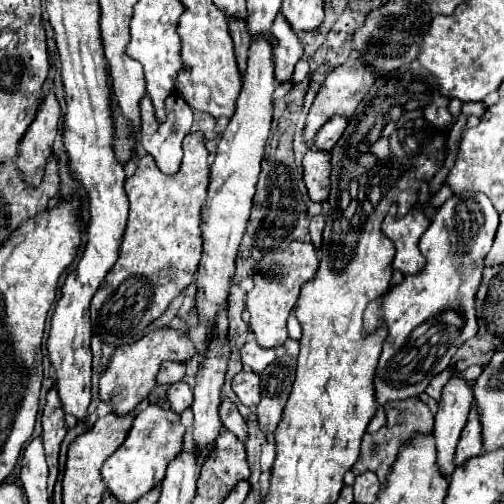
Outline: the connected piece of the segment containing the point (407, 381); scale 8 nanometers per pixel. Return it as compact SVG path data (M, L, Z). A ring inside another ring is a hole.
M473 192L473 194L451 196L451 198L437 210L437 214L431 218L431 226L429 226L427 232L421 236L419 250L421 250L421 254L425 256L425 266L423 266L423 270L421 270L419 274L405 276L405 278L401 280L401 284L397 284L397 286L393 286L393 288L389 290L387 296L383 296L383 298L379 298L379 300L375 300L375 302L371 302L371 304L367 306L365 316L363 316L363 334L373 334L383 322L387 324L387 338L385 338L385 342L383 342L383 352L381 352L381 356L379 356L379 364L377 364L377 370L375 370L375 382L373 382L373 384L375 384L375 400L377 400L379 406L383 406L385 402L391 402L391 400L405 400L405 398L413 398L413 396L423 394L425 388L427 388L427 384L429 384L439 372L443 372L445 368L449 368L449 362L451 362L453 354L459 350L459 346L477 334L475 294L477 294L477 288L479 288L479 282L481 282L481 276L483 276L483 268L485 268L483 262L485 262L487 252L491 250L491 244L493 244L497 226L499 226L499 214L497 214L497 210L493 208L493 204L489 202L489 198L487 198L485 194L475 194L475 192ZM453 316L455 316L455 324L449 324L449 318L453 318Z

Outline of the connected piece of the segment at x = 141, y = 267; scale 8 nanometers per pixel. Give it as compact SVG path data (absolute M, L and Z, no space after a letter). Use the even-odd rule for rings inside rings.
M189 134L189 136L183 140L183 152L185 152L183 164L181 164L181 170L179 170L177 174L173 174L173 176L163 174L163 172L155 166L155 160L151 160L149 154L147 154L147 156L143 156L143 158L139 160L139 166L137 166L135 174L125 182L125 194L127 194L127 198L129 198L129 220L127 220L127 228L125 228L123 242L121 242L121 248L119 248L119 260L117 260L115 266L109 270L107 278L103 280L103 284L99 286L99 290L95 292L93 302L91 302L91 332L93 332L93 336L99 336L103 344L115 344L115 346L117 346L117 344L127 344L131 338L135 338L139 332L143 332L155 318L159 318L159 316L167 310L169 302L171 302L185 286L189 286L189 284L193 282L193 274L195 274L195 270L197 270L197 266L199 266L201 244L203 244L203 242L201 242L201 210L203 210L203 202L205 202L205 198L207 198L207 186L209 186L209 166L207 166L207 156L209 156L209 152L207 152L207 148L205 148L205 144L203 144L203 136L201 136L201 134Z

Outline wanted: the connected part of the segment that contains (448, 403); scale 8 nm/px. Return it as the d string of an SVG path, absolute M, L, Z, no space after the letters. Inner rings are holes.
M453 376L443 386L443 394L439 400L439 410L435 414L433 436L437 442L437 458L443 474L451 474L455 470L455 446L459 442L461 430L467 422L469 410L473 406L473 392L465 378Z

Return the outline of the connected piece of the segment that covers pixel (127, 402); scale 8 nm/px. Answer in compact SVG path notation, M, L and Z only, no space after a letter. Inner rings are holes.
M157 328L151 334L143 336L141 340L127 344L123 348L117 348L107 370L103 372L101 380L99 380L99 394L103 402L113 404L113 412L115 414L129 414L137 404L141 404L141 400L145 396L149 396L149 392L155 388L155 376L159 372L161 362L165 360L173 360L173 362L187 362L193 352L197 352L193 348L193 342L187 336L185 328Z

